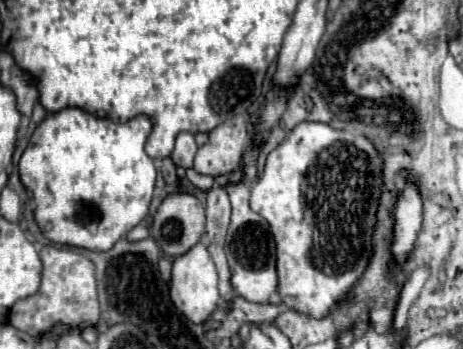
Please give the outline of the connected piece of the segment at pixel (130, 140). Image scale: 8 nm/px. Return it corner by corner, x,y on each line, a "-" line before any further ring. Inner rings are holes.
77,107
49,113
37,125
25,153
21,155
19,175
21,183
33,191
37,205
35,221
49,241
91,251
109,251
123,235
127,235
149,215
151,195
157,179
153,159
145,151
151,129
153,125
147,115
137,115
125,125
113,125
109,117
97,117

